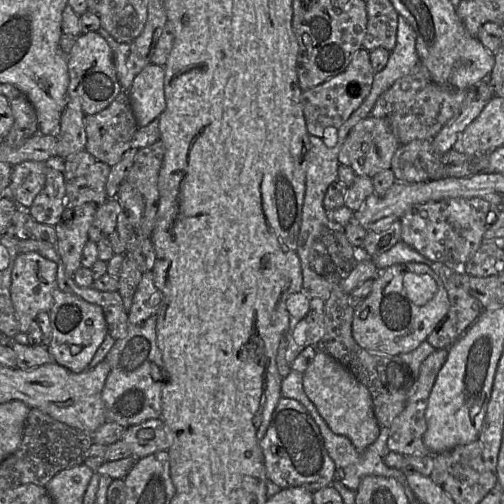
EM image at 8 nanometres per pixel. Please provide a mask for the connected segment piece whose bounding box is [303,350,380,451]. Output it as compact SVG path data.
M325 350L317 351L303 373L303 388L330 429L347 437L358 451L364 451L379 436L380 426L369 390Z

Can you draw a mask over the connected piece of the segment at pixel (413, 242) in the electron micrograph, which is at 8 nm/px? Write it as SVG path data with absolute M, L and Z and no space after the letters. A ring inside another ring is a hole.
M479 197L416 204L400 218L401 240L433 262L460 269L482 244L483 235L497 219L500 208Z

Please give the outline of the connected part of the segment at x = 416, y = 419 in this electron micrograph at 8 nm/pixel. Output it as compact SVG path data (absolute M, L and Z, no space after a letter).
M436 349L421 364L419 375L410 391L406 404L402 412L395 417L390 428L387 445L390 451L401 453L402 455L424 456L434 455L424 444L423 435L427 429L425 412L428 400L438 373L448 356L448 349Z

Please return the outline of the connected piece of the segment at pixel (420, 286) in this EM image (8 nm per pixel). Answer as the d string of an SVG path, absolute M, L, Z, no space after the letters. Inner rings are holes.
M406 262L377 269L367 297L354 308L352 336L363 349L384 355L415 350L444 318L450 308L440 277L426 264Z

